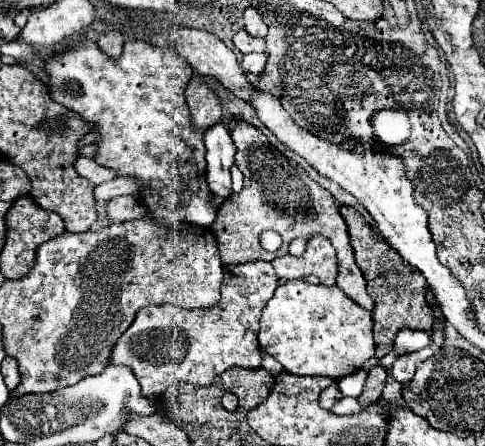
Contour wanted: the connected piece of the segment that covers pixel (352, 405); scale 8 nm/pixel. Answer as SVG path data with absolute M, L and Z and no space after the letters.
M343 397L331 411L335 411L337 415L343 415L343 413L361 413L361 411L365 411L365 407L367 405L361 405L357 399L353 399L353 397Z

